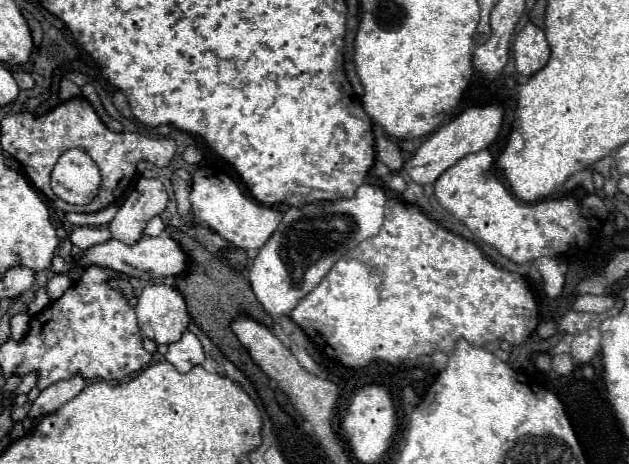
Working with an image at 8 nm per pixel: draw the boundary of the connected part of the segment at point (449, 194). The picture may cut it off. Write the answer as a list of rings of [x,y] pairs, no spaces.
[[[486,149],[470,153],[446,169],[434,183],[436,201],[460,219],[474,237],[496,247],[514,263],[528,263],[542,255],[564,255],[572,245],[588,245],[590,231],[600,227],[600,221],[582,217],[580,207],[572,197],[524,203],[512,195],[504,181],[490,173],[490,165],[492,157]]]

